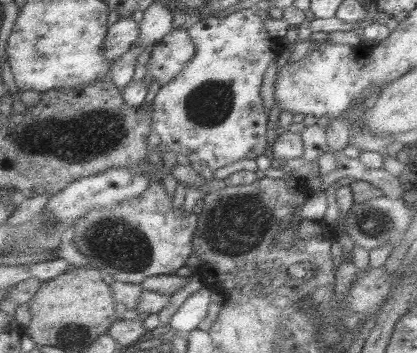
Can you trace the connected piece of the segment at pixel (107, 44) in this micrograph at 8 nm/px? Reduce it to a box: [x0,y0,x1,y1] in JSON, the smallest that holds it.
[103,17,140,60]

